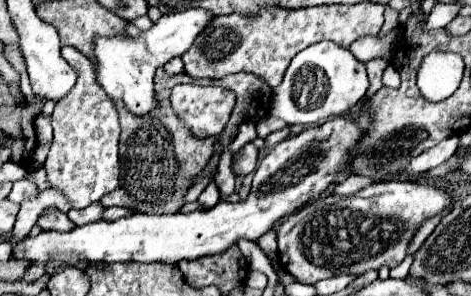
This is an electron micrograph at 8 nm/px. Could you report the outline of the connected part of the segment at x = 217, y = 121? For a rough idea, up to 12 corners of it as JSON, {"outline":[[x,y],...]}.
{"outline":[[175,85],[171,107],[193,137],[223,133],[229,89]]}

